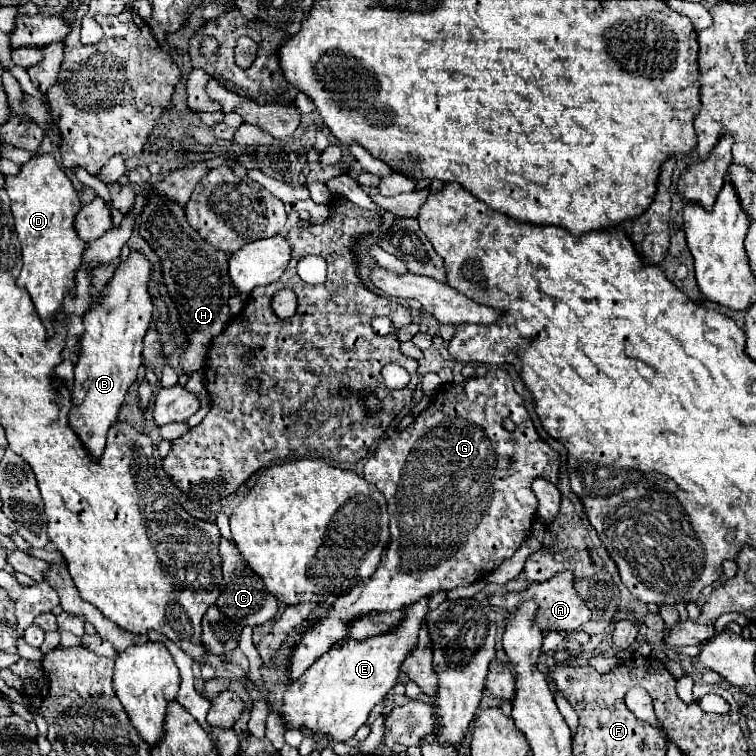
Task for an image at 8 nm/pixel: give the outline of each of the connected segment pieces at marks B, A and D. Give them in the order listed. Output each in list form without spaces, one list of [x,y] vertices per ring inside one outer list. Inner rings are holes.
[[[133,251],[127,261],[119,263],[113,281],[105,287],[105,301],[89,309],[83,317],[85,335],[81,339],[83,349],[75,365],[69,425],[93,459],[101,457],[107,433],[117,423],[117,413],[123,405],[127,389],[137,381],[143,337],[153,321],[153,301],[147,291],[149,269],[149,259],[143,253]]]
[[[557,573],[557,577],[537,583],[537,585],[529,585],[525,591],[521,593],[507,594],[491,594],[488,597],[489,603],[496,607],[507,609],[509,613],[513,613],[513,609],[523,603],[523,601],[537,601],[539,603],[539,611],[537,611],[537,625],[543,629],[543,633],[549,631],[573,631],[577,627],[581,627],[583,623],[587,623],[591,619],[591,611],[587,609],[587,605],[579,599],[579,595],[575,593],[573,587],[573,573]]]
[[[49,153],[33,157],[23,165],[19,175],[7,177],[5,191],[11,197],[15,231],[23,251],[23,271],[17,285],[29,291],[39,317],[47,325],[47,335],[53,337],[55,329],[51,323],[55,321],[57,311],[63,307],[65,295],[75,293],[75,271],[83,261],[85,243],[73,229],[81,201],[77,201],[75,187]]]

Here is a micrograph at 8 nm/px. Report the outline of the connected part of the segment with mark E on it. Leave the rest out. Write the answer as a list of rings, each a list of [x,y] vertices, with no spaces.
[[[427,597],[409,607],[409,617],[403,621],[397,633],[387,633],[381,637],[369,637],[365,641],[345,641],[345,645],[335,645],[333,651],[325,653],[321,661],[315,661],[301,679],[297,679],[283,697],[281,721],[287,729],[309,729],[321,737],[315,739],[313,751],[323,751],[329,747],[327,739],[347,741],[355,731],[367,721],[371,709],[381,703],[387,691],[395,685],[399,677],[399,667],[409,655],[409,649],[417,643],[417,633],[423,617],[427,615]]]

